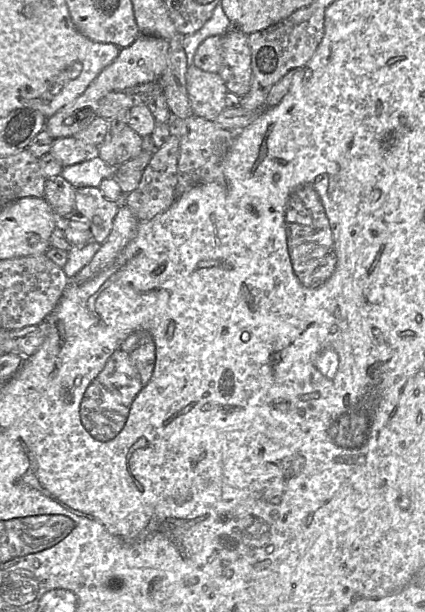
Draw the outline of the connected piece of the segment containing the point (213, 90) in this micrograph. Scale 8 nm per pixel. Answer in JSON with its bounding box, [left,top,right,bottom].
[186,65,228,121]

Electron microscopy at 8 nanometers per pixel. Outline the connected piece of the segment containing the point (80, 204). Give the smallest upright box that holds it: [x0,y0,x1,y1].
[75,187,118,244]

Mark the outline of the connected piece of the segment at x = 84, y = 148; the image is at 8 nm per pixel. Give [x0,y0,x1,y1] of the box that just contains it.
[49,136,99,168]

